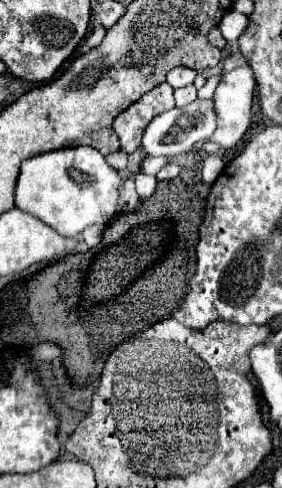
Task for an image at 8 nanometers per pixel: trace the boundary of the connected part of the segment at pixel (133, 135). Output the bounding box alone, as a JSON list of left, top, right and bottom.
[112,82,174,154]

